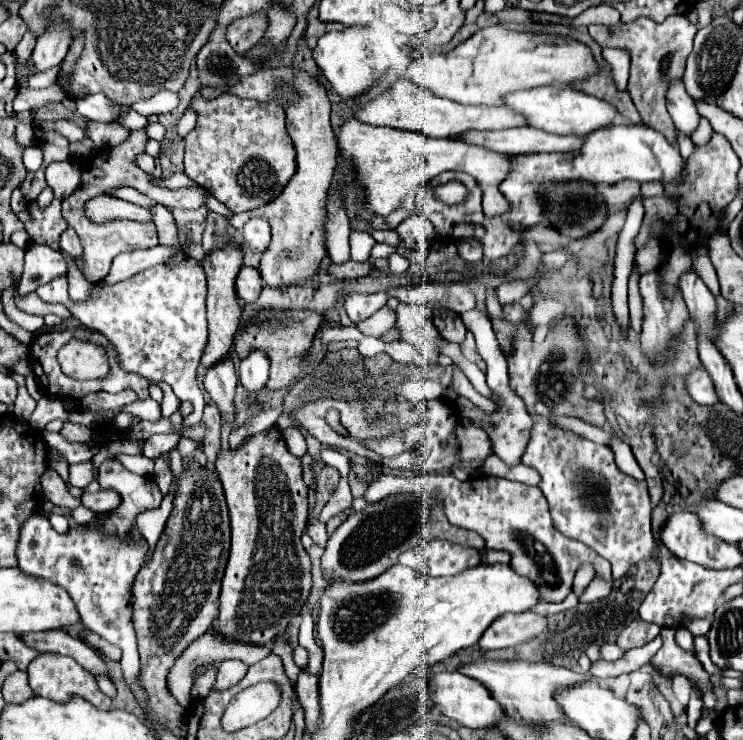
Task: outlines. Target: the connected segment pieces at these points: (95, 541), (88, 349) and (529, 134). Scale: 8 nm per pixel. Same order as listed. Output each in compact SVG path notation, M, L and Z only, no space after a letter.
M32 515L24 529L20 531L20 545L18 545L18 567L32 575L46 581L52 581L64 587L70 597L74 599L78 613L84 625L98 633L112 645L122 649L122 669L124 679L138 697L140 705L144 705L144 691L138 685L138 649L136 649L136 633L132 627L132 581L148 553L148 545L124 545L120 543L118 535L104 535L100 529L90 527L90 523L78 525L66 533L59 534L50 527L46 515Z
M88 340L69 341L58 351L58 363L70 364L70 376L80 380L102 378L110 371L106 350Z
M512 127L512 129L500 129L500 131L468 131L454 139L466 141L470 145L480 145L484 149L490 149L494 153L504 153L504 155L540 153L540 151L568 153L572 149L578 149L582 141L582 137L576 137L576 135L562 137L562 135L544 133L532 127Z

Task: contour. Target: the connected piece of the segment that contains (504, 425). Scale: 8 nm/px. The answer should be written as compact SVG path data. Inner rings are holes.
M466 311L466 313L460 315L460 317L462 317L464 325L474 333L476 345L478 345L478 353L482 355L482 359L484 359L486 365L488 365L486 383L488 383L492 395L496 397L494 403L496 403L498 409L496 409L494 413L484 413L484 411L482 411L480 407L476 407L472 401L468 401L468 399L458 399L458 403L456 403L456 405L458 405L458 413L460 413L462 417L466 417L466 419L478 423L478 425L488 433L488 437L490 437L490 441L492 441L492 451L494 451L498 457L502 457L502 461L506 461L508 465L516 465L516 463L520 461L520 457L522 457L522 445L526 445L526 441L528 441L528 431L530 431L534 419L532 419L532 415L526 411L524 401L522 401L522 399L512 391L512 387L510 387L508 363L506 363L504 355L502 355L500 349L498 349L498 341L496 341L496 335L494 335L494 331L492 331L490 319L484 317L482 313L478 313L478 311Z

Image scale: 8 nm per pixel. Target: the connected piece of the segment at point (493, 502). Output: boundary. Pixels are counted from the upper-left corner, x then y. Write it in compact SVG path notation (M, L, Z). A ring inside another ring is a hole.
M384 475L384 477L380 477L378 481L374 481L368 487L364 497L368 499L368 503L374 503L374 501L380 501L380 499L388 497L390 493L440 495L444 499L448 521L452 525L456 525L456 527L472 529L478 535L482 535L488 549L500 549L500 551L512 553L512 569L516 569L516 573L536 581L544 601L552 601L552 603L564 601L566 595L570 595L570 591L572 591L572 581L574 581L574 575L576 575L578 567L584 565L584 563L590 563L594 567L596 575L612 579L610 565L608 565L608 561L604 557L600 557L596 551L588 549L588 545L584 545L580 541L566 539L562 533L556 533L552 521L548 519L546 497L540 493L538 487L528 487L528 485L522 485L522 483L516 483L516 481L508 481L508 479L498 479L498 477L476 477L476 479L468 479L468 481L458 481L456 477L450 477L450 475L416 475L416 477Z

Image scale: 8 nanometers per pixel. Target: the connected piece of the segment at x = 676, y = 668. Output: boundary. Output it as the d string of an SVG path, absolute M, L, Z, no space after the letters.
M662 629L662 639L664 645L660 651L650 659L650 665L664 677L674 677L674 675L684 675L696 691L702 695L712 689L710 675L704 671L700 661L692 651L686 651L676 645L674 641L676 629Z

